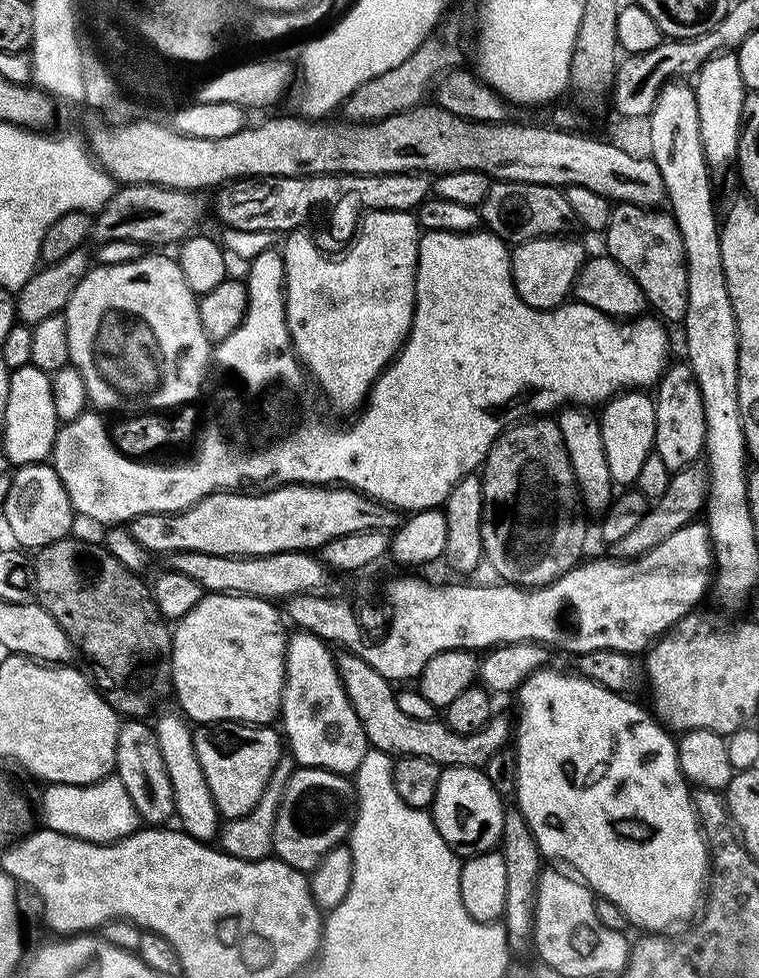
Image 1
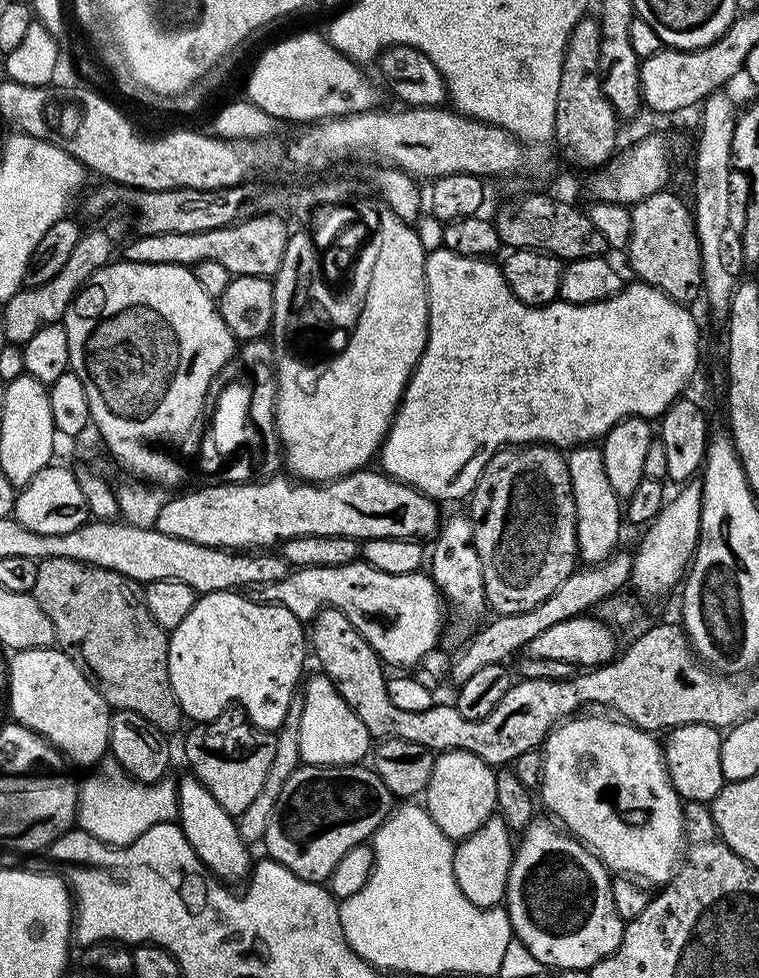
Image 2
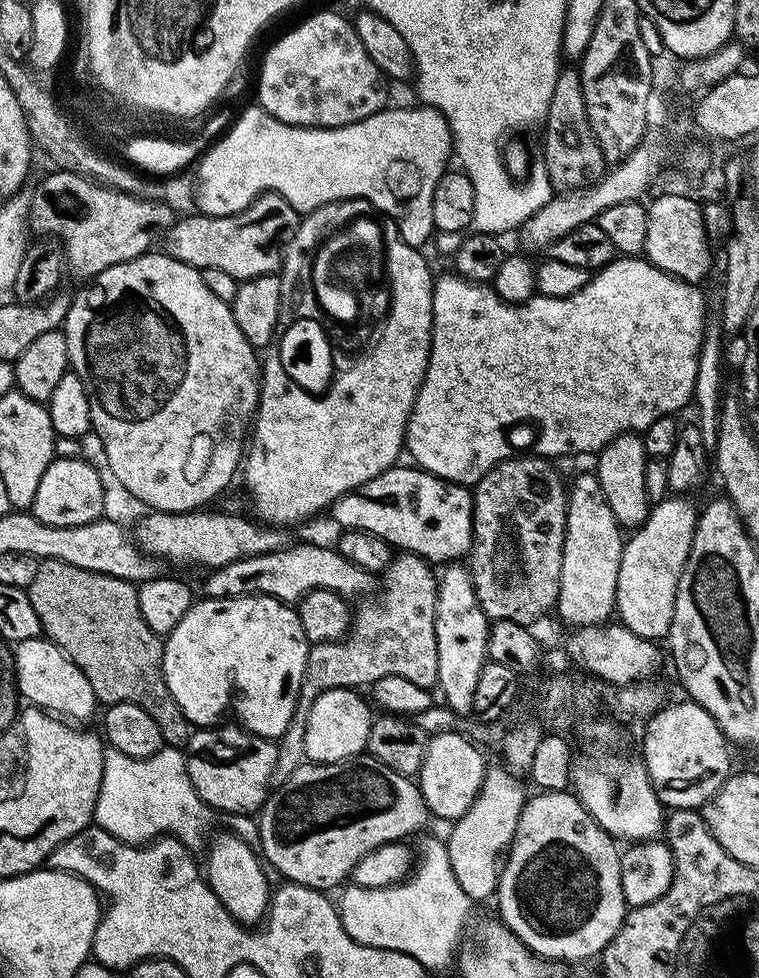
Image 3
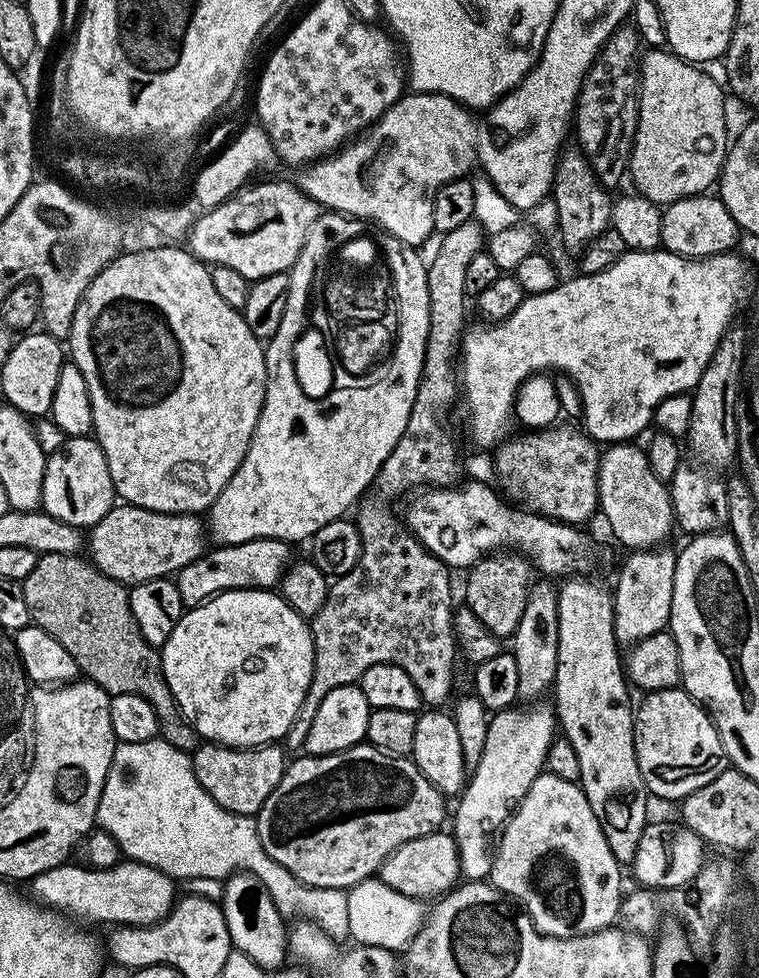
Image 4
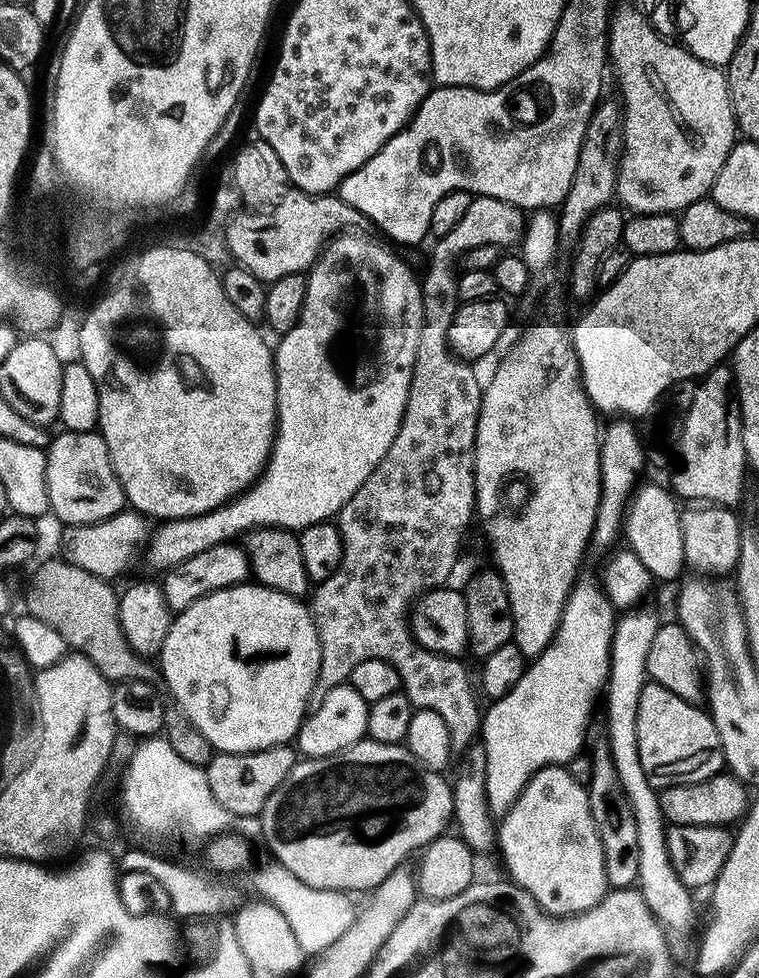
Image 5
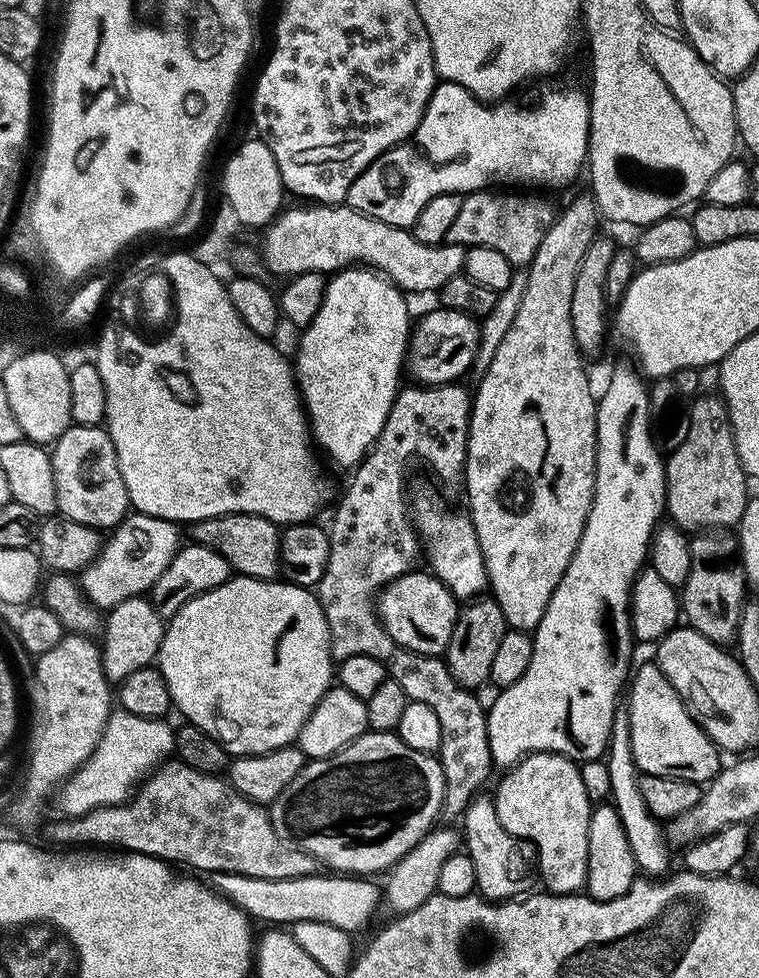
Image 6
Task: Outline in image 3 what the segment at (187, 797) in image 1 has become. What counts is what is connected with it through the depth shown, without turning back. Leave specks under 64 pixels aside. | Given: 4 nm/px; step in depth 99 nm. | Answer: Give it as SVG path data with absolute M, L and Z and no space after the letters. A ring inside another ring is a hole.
M225 830L215 836L216 833L211 837L206 848L206 853L208 852L208 868L206 864L208 885L214 890L218 902L222 902L222 906L226 906L226 910L238 923L245 926L259 925L268 915L270 903L270 887L268 888L268 876L264 873L265 865L258 855L257 849L235 832Z

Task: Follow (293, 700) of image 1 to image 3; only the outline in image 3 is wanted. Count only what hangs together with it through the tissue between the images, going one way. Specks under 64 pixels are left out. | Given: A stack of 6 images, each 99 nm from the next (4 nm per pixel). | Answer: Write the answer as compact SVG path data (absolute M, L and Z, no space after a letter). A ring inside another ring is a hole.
M335 688L326 690L326 694L319 696L314 706L310 706L310 718L306 722L306 757L311 763L348 760L367 749L374 712L369 701L365 697L364 701L360 695L359 691L350 688Z

